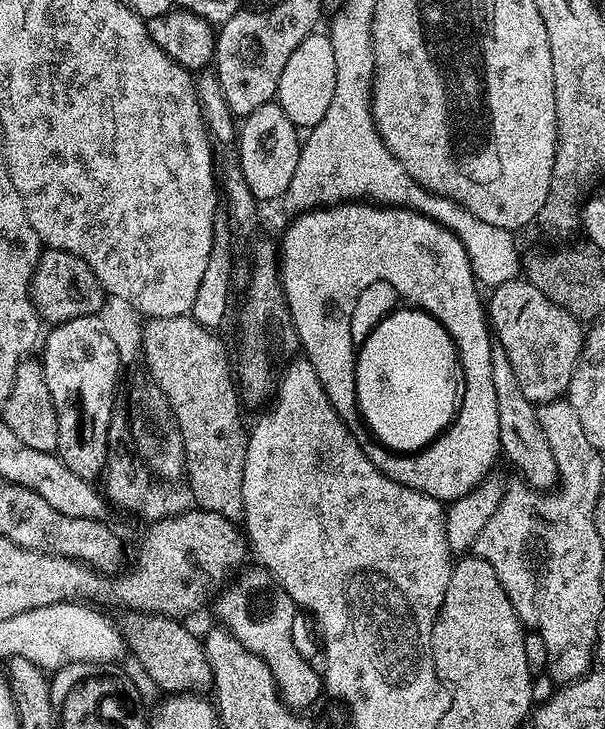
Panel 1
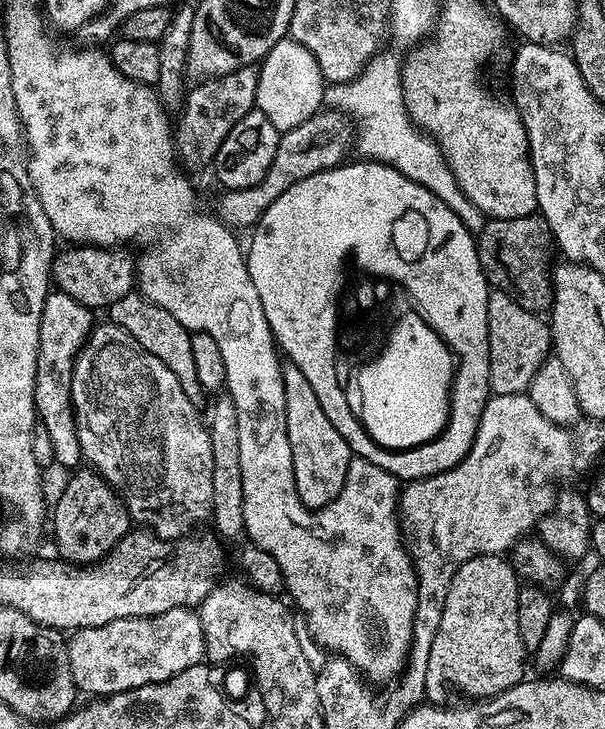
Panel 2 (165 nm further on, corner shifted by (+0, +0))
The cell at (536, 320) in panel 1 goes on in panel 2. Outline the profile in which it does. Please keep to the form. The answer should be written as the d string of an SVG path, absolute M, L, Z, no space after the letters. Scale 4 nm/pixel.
M507 291L488 294L488 349L490 389L495 395L527 393L534 374L553 351L552 329L543 315L524 309Z

